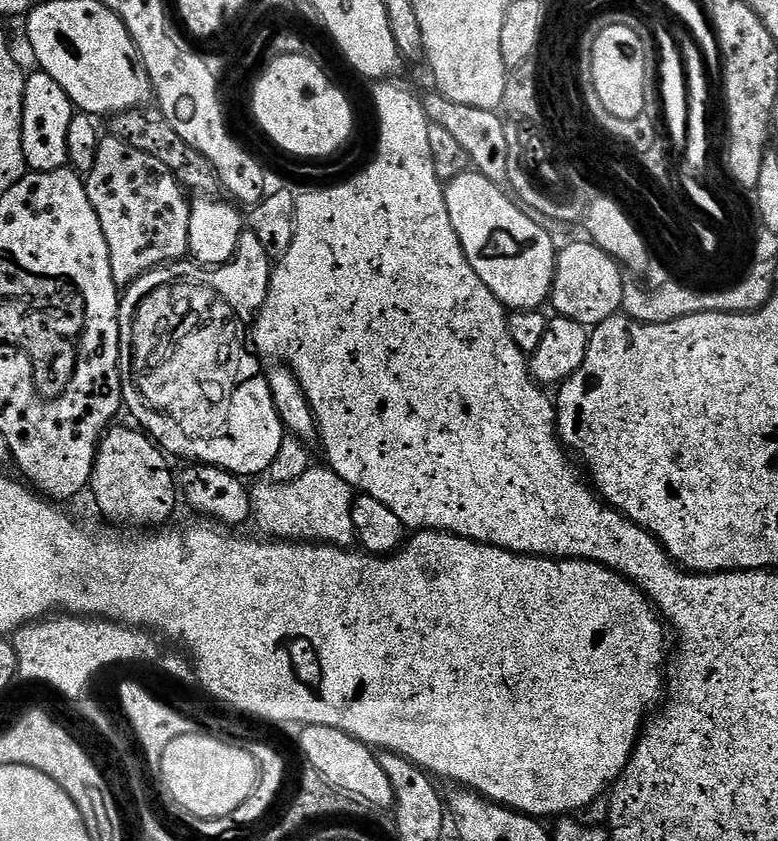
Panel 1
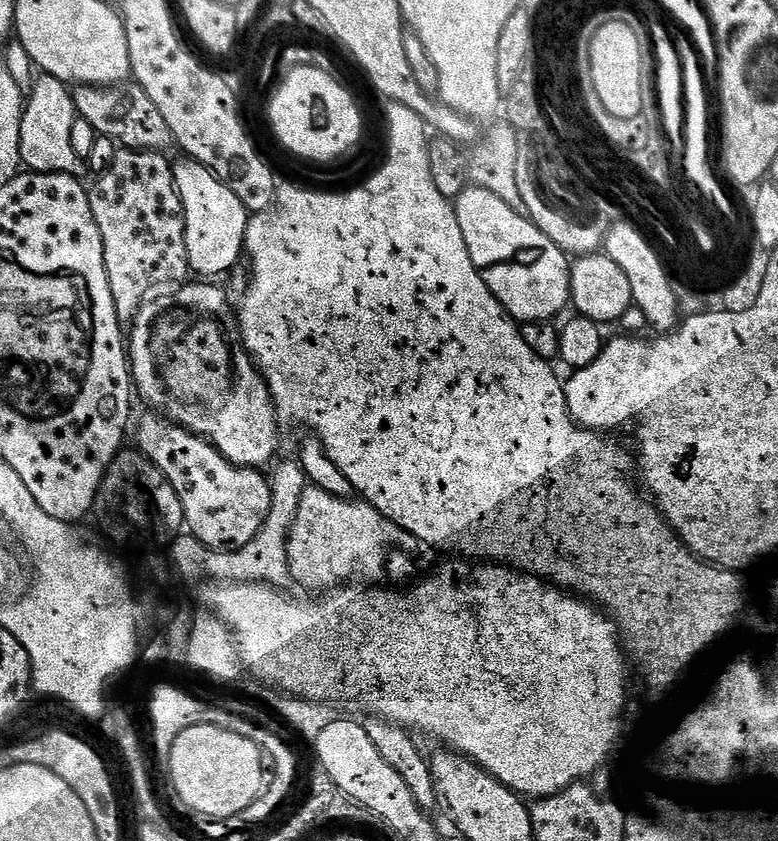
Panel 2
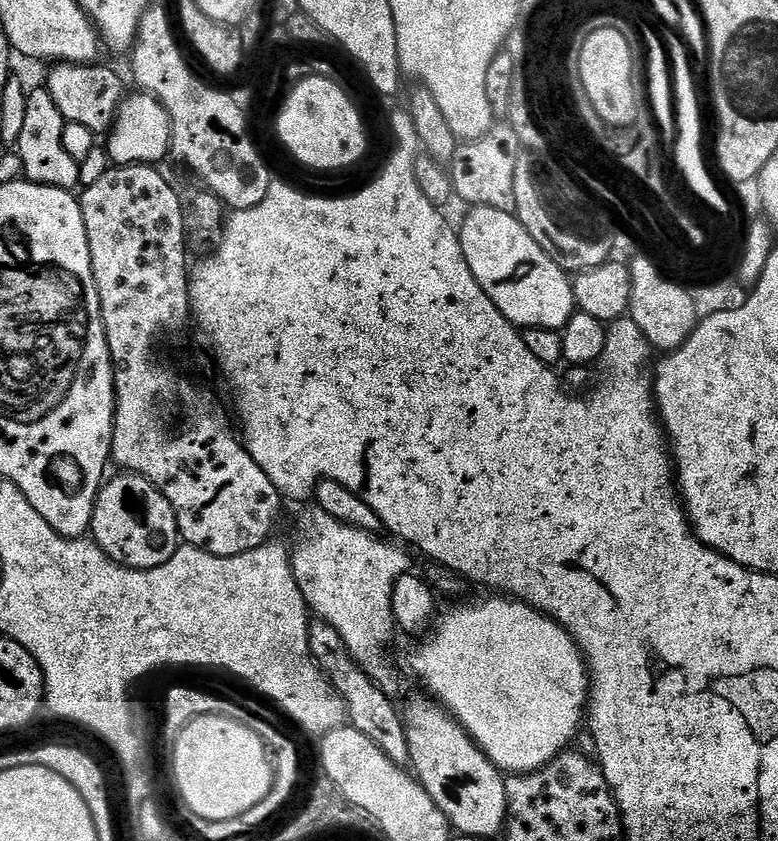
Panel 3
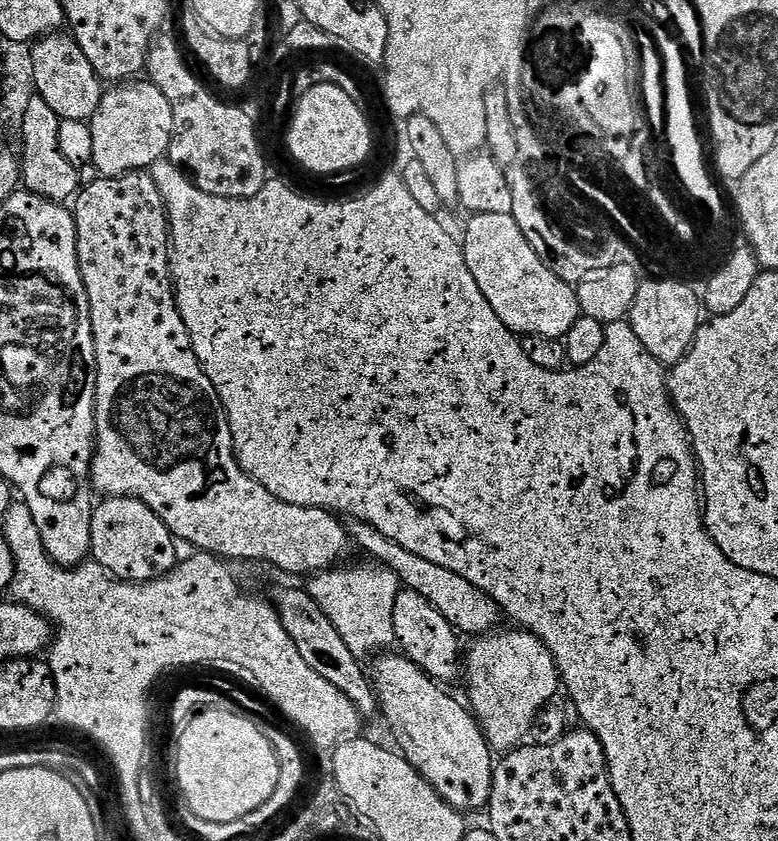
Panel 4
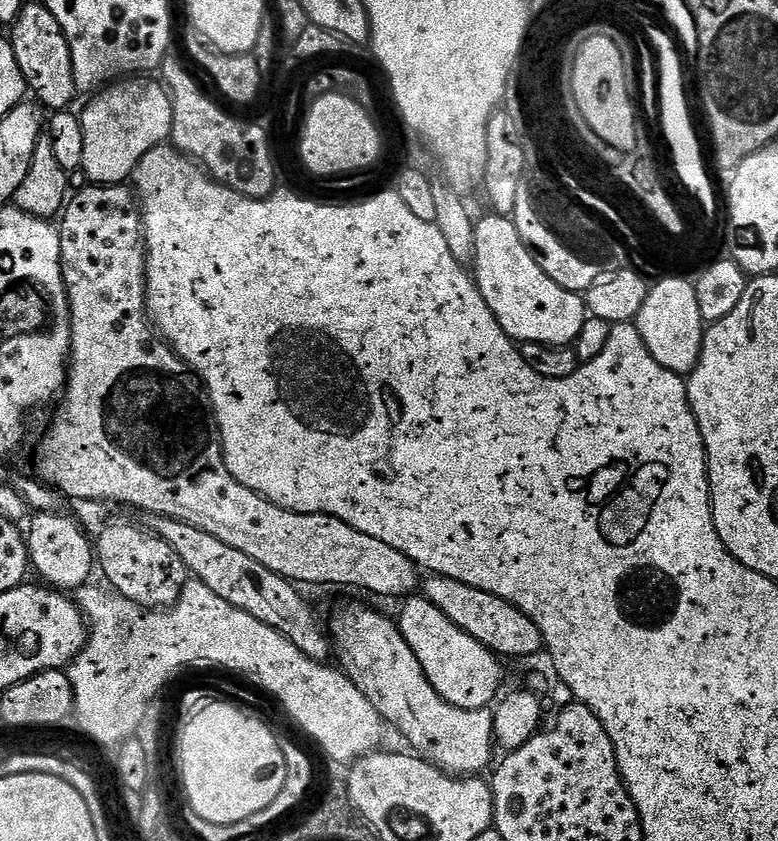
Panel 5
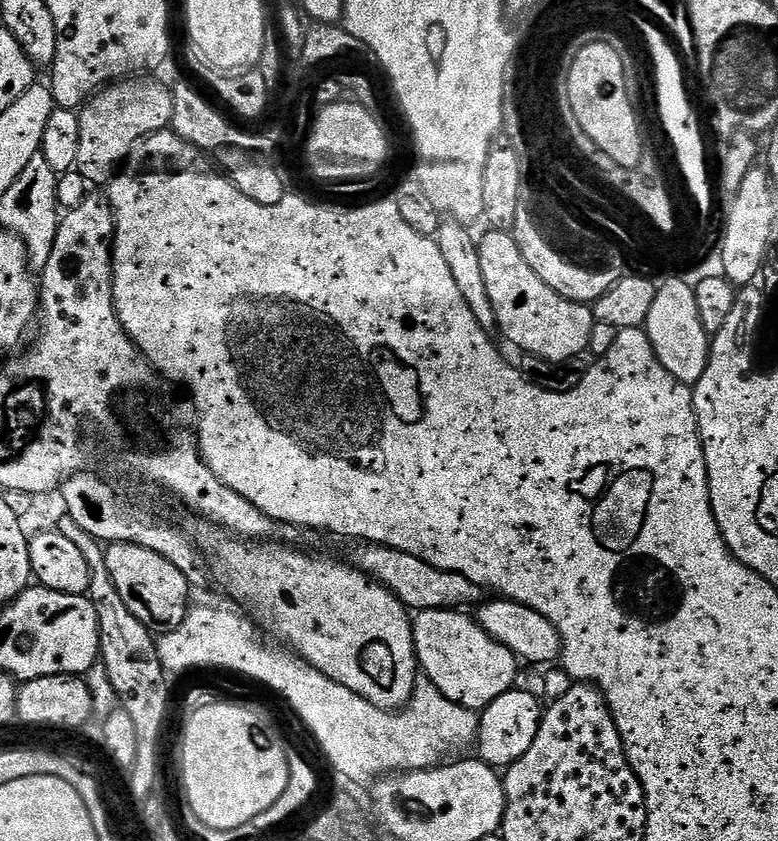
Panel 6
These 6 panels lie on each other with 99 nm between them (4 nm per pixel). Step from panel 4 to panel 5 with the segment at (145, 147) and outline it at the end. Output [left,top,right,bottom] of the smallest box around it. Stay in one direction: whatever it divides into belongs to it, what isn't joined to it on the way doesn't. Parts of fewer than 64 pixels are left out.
[81,76,173,185]

